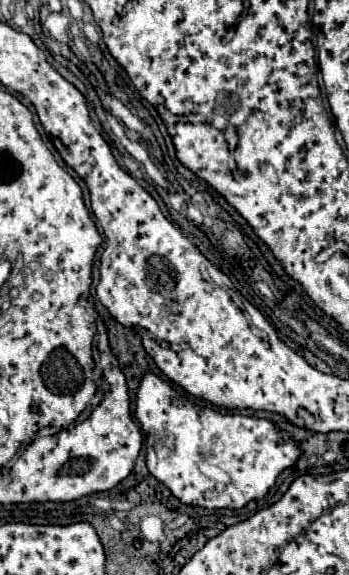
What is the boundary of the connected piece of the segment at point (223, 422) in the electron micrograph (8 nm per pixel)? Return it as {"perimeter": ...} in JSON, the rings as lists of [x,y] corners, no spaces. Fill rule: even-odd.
{"perimeter":[[[145,373],[141,377],[135,397],[135,417],[147,435],[149,473],[167,485],[169,491],[185,505],[199,505],[209,509],[241,509],[249,501],[263,499],[275,485],[279,473],[291,467],[303,453],[301,445],[287,431],[281,431],[273,421],[199,407],[187,397],[181,397],[171,385],[153,373]]]}

